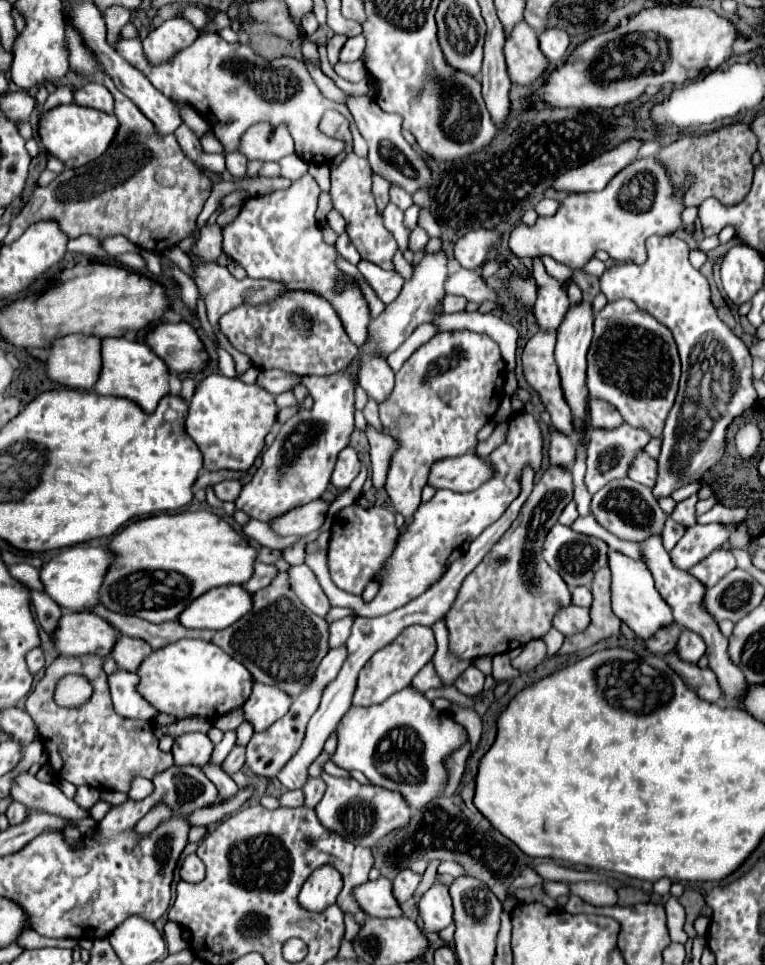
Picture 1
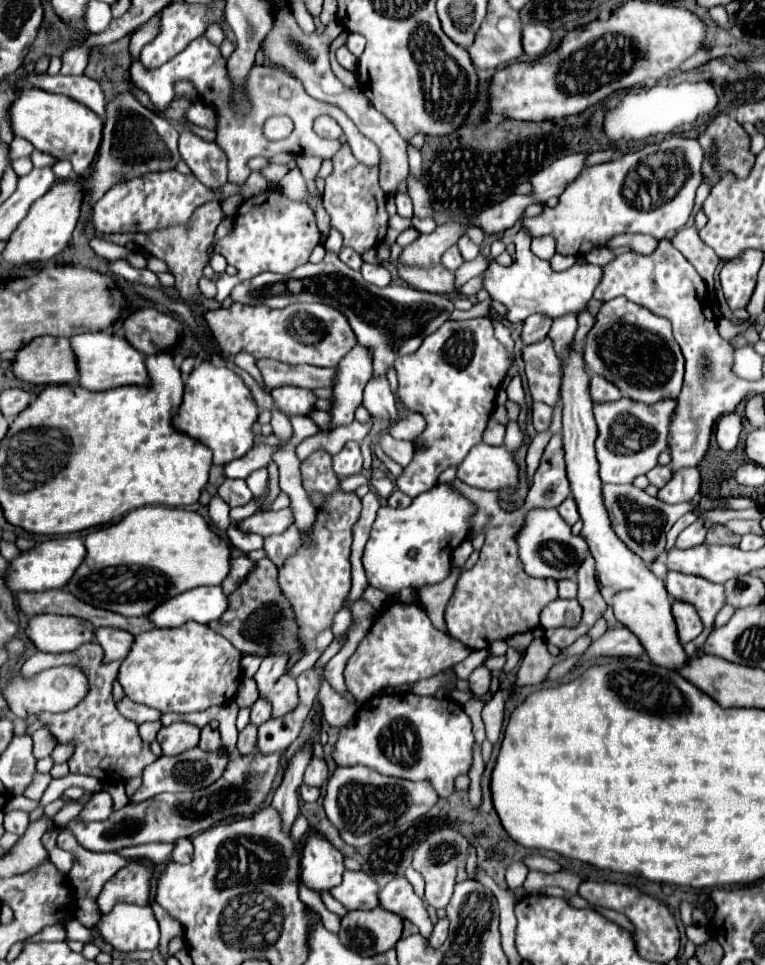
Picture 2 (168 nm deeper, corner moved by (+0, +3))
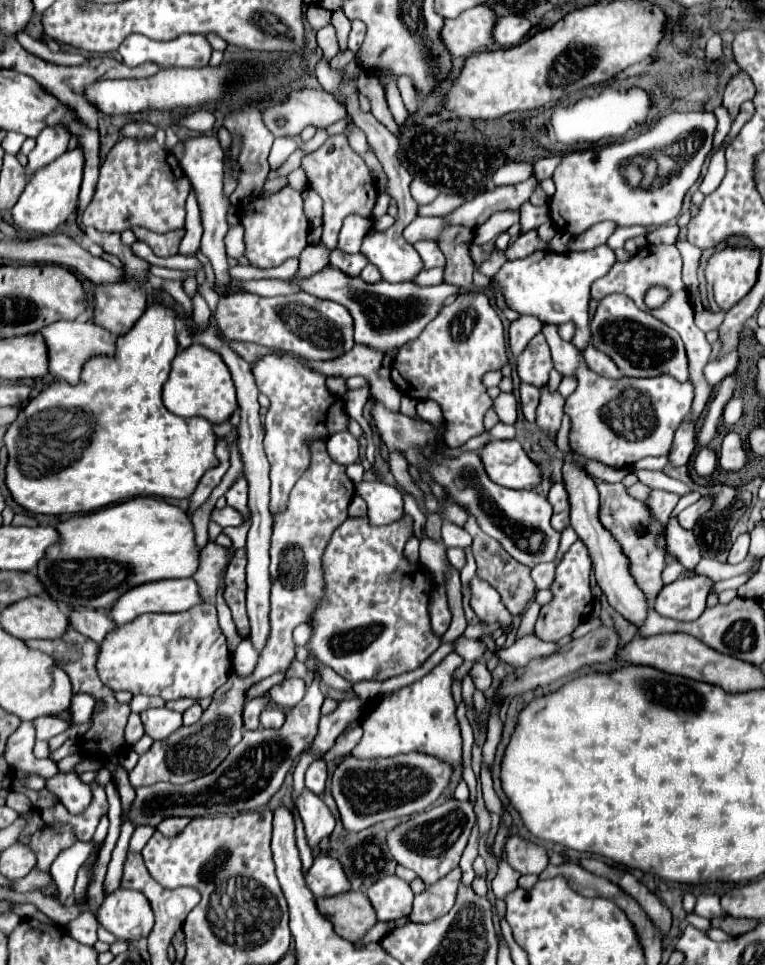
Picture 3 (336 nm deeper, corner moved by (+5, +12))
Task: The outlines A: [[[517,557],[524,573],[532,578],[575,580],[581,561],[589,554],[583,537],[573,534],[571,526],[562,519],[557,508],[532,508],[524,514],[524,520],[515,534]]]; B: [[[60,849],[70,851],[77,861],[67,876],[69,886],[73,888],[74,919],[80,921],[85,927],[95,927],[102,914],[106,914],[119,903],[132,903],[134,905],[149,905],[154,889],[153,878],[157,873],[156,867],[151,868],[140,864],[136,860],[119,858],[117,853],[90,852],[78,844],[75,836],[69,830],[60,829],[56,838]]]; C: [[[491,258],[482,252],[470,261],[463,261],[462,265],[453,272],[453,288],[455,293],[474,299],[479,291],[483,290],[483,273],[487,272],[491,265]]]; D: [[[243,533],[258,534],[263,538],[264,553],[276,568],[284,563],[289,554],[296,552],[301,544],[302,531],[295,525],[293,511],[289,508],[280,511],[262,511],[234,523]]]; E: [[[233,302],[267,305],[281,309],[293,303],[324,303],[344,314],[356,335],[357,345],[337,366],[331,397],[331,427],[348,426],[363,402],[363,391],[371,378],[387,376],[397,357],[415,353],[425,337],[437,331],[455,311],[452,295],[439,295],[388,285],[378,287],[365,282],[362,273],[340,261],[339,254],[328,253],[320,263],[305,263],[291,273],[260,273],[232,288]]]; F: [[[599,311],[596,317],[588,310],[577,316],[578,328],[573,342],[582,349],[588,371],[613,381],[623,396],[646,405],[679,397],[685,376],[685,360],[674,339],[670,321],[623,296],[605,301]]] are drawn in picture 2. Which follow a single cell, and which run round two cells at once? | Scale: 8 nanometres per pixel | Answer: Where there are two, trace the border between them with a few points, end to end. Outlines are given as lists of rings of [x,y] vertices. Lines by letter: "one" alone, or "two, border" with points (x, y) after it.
A: one
B: two, border (130, 860), (97, 894), (96, 904), (102, 913)
C: two, border (482, 276), (478, 275), (470, 278), (458, 290), (458, 293)
D: two, border (294, 524), (290, 524), (279, 533), (268, 534), (263, 538)
E: two, border (357, 345), (364, 346), (371, 353), (372, 377)
F: two, border (595, 317), (593, 324), (584, 337), (582, 348)

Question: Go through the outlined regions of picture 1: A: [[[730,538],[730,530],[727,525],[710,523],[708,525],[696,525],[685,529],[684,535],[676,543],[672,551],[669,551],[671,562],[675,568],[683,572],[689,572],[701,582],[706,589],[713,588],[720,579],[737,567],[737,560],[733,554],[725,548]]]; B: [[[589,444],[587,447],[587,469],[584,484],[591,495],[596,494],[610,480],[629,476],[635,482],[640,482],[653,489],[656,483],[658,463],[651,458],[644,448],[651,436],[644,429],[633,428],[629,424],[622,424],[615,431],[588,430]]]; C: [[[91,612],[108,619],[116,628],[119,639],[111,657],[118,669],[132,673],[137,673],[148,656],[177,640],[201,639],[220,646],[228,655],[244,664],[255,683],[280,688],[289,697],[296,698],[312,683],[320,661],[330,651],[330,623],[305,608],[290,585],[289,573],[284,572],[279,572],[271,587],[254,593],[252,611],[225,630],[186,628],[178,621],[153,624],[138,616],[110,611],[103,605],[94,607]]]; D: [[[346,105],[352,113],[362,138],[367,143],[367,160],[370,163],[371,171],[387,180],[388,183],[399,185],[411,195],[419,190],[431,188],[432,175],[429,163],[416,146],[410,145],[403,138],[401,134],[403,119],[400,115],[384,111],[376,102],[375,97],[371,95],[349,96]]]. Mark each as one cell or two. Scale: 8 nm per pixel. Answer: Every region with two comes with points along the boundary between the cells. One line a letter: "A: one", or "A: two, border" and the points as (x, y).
A: two, border (724, 547), (719, 547), (688, 571)
B: two, border (643, 449), (638, 450), (628, 461), (627, 475)
C: two, border (119, 635), (130, 635), (144, 639), (155, 650)
D: one

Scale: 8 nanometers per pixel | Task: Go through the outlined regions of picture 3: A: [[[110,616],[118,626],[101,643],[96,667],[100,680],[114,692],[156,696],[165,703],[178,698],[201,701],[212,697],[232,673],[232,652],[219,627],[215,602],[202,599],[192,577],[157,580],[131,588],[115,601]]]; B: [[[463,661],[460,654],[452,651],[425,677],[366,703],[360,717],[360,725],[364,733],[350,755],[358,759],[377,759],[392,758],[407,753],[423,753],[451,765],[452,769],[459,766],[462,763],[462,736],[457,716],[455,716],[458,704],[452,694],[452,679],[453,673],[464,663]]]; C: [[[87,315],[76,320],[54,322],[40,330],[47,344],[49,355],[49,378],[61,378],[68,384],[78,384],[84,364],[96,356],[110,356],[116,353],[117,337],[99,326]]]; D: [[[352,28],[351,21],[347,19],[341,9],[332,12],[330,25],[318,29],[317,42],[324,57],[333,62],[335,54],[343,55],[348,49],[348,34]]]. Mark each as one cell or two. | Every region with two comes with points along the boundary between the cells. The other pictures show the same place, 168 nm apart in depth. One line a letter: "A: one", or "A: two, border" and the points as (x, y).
A: two, border (203, 602), (197, 603), (184, 611), (142, 613), (118, 626)
B: one
C: one
D: two, border (330, 25), (334, 27), (340, 53)

